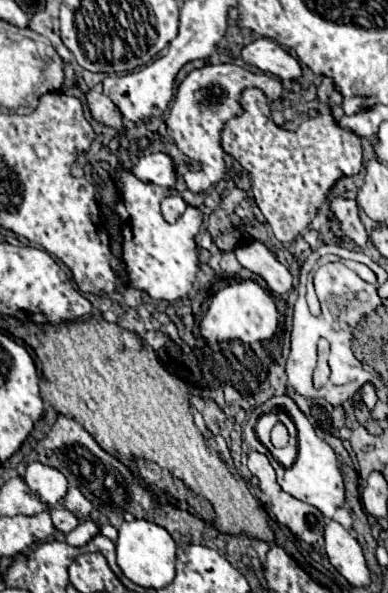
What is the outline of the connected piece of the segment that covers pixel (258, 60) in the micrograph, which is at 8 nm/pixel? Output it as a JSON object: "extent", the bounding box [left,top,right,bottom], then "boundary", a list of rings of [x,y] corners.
{"extent":[242,39,302,81],"boundary":[[[256,39],[244,47],[242,59],[264,73],[270,73],[282,81],[296,81],[302,77],[302,67],[286,49],[272,39]]]}

